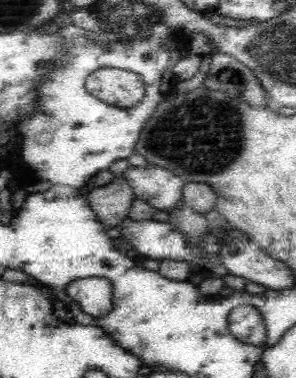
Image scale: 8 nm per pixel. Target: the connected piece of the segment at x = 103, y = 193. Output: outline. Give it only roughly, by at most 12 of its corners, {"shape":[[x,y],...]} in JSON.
{"shape":[[119,177],[86,200],[106,229],[129,219],[133,191]]}

